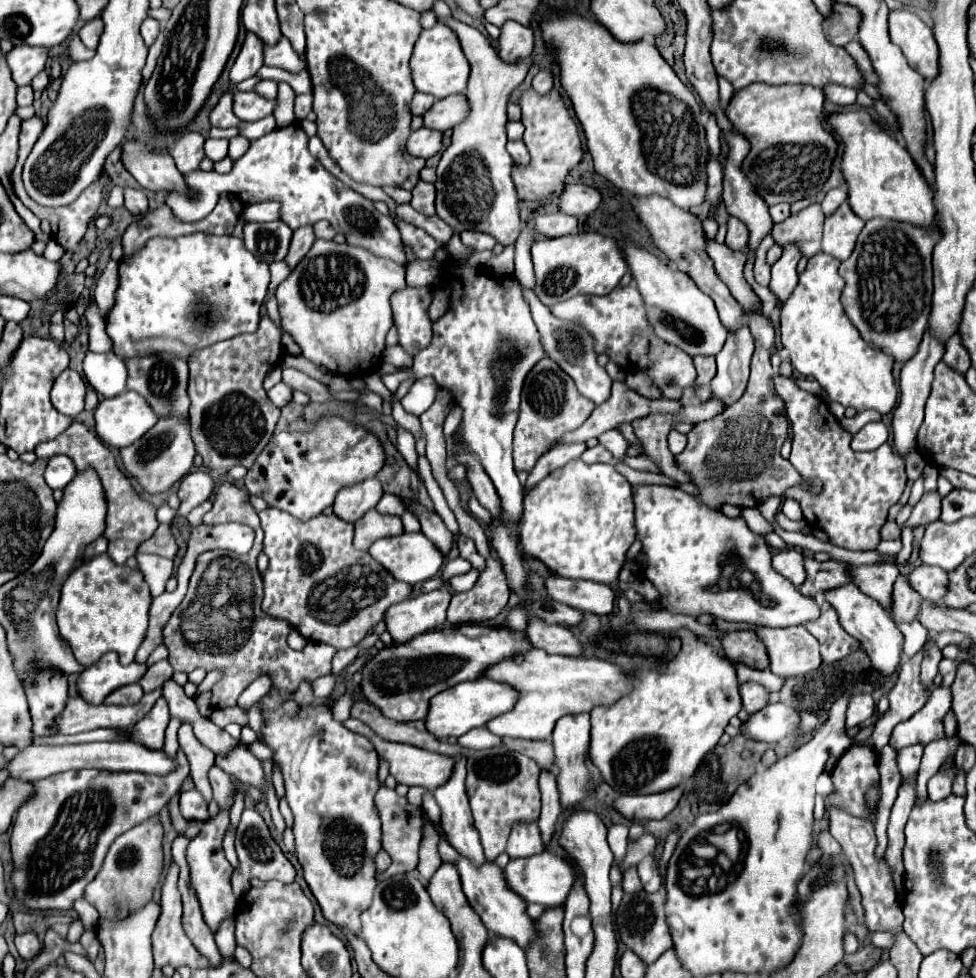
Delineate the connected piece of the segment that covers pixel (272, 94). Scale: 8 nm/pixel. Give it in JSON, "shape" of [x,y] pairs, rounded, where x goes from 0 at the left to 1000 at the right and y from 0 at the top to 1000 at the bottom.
{"shape":[[[267,83],[263,89],[261,89],[261,95],[274,99],[274,101],[282,101],[284,99],[284,85],[282,83]]]}

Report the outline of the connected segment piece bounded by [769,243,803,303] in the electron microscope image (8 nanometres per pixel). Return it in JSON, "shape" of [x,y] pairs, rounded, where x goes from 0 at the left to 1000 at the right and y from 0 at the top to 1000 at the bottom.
{"shape":[[[806,248],[802,253],[802,261],[790,273],[790,291],[788,296],[800,306],[800,310],[813,300],[817,291],[817,269],[823,263],[821,255],[815,248]]]}

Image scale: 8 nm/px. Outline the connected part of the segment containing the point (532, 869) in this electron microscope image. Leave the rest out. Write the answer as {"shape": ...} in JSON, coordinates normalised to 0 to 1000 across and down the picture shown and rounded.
{"shape":[[[556,870],[552,874],[538,876],[538,878],[524,878],[519,887],[515,889],[515,893],[517,893],[517,901],[522,909],[526,909],[536,921],[552,923],[558,927],[577,925],[587,905],[587,887],[565,870]]]}

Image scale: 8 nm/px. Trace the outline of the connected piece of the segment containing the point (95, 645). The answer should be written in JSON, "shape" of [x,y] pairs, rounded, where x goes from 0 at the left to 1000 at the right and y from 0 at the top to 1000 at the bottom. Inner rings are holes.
{"shape":[[[110,565],[97,567],[81,578],[65,596],[58,621],[60,647],[73,660],[77,674],[87,682],[99,678],[103,670],[112,666],[122,668],[124,678],[130,680],[138,674],[138,666],[149,651],[153,619],[153,598],[142,582],[120,578]]]}

